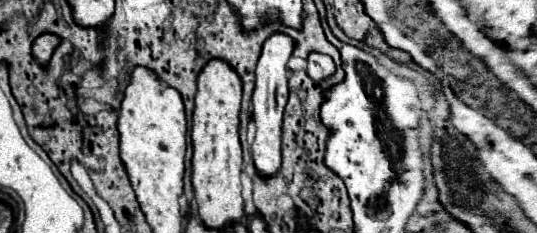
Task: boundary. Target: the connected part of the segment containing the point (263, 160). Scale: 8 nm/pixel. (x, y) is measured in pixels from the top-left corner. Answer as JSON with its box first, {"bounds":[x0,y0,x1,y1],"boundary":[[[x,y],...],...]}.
{"bounds":[252,34,294,180],"boundary":[[[274,34],[264,42],[262,56],[256,66],[256,88],[252,94],[252,116],[256,122],[256,138],[252,142],[252,158],[254,168],[260,178],[268,180],[270,176],[278,174],[280,168],[280,130],[282,130],[282,114],[288,100],[288,58],[294,50],[292,38],[286,34]]]}

